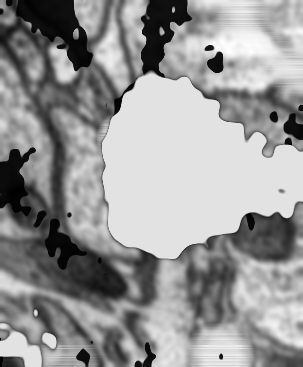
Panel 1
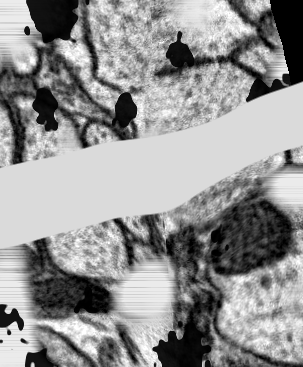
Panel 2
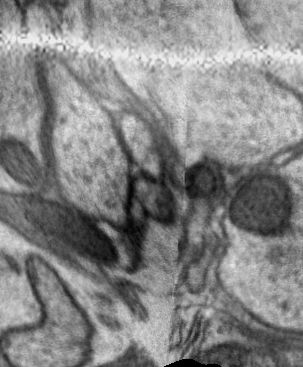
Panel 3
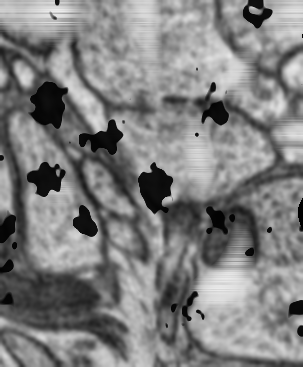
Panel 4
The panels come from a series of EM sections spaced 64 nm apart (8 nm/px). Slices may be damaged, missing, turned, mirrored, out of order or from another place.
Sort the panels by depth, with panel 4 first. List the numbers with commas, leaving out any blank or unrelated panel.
4, 3, 1, 2

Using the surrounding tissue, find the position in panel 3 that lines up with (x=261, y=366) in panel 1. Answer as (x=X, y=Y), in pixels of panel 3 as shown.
(x=239, y=336)

